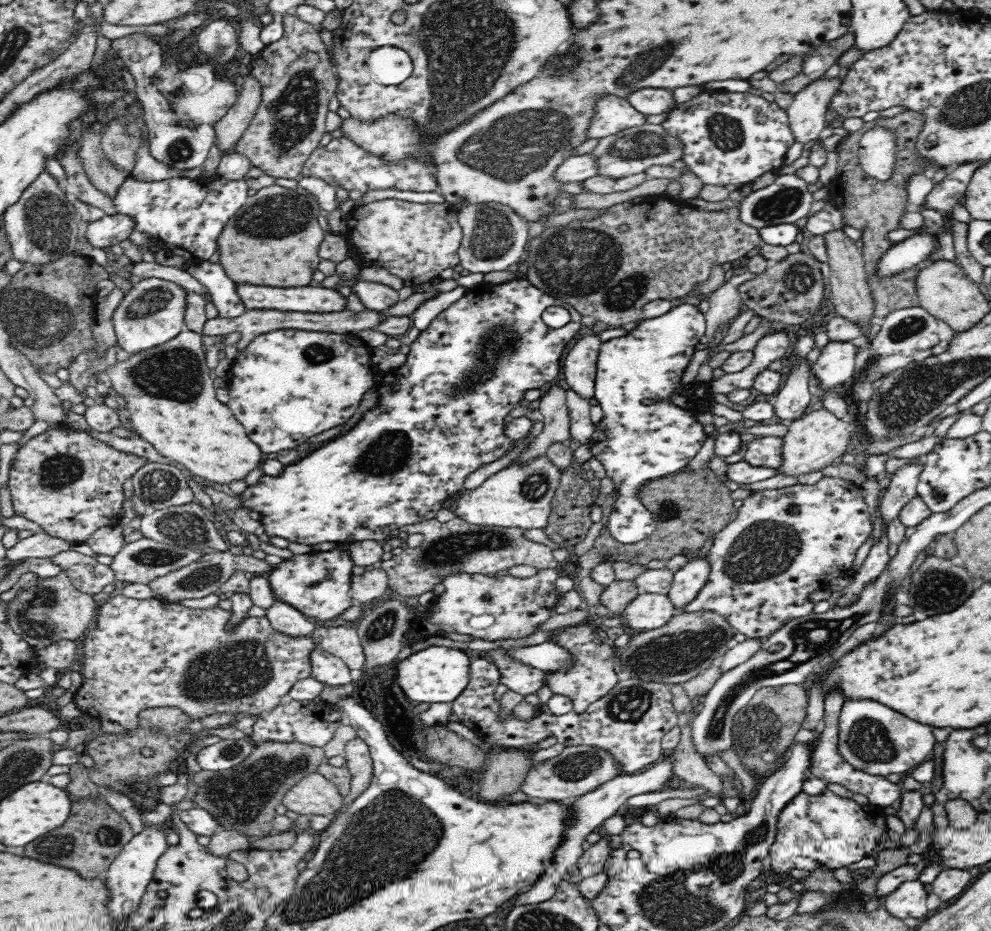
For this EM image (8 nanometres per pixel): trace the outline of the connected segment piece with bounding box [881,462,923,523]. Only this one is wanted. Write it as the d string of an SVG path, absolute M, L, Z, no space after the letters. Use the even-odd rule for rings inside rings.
M923 463L906 465L896 471L888 482L888 488L881 500L881 515L885 522L899 516L900 511L917 495L918 478Z

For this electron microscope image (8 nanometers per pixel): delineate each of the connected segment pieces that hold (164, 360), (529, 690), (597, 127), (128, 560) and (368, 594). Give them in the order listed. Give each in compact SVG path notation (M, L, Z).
M185 330L161 346L132 354L123 362L117 361L103 372L110 378L111 390L117 394L120 407L128 412L128 421L136 434L152 444L162 456L180 462L193 475L210 483L230 484L234 480L244 479L250 470L260 467L264 461L264 453L248 438L230 407L216 398L213 380L208 375L210 368L205 360L202 338L198 333Z
M504 649L501 655L490 658L499 668L501 683L523 697L536 693L544 685L544 671L516 661L508 657L506 652Z
M600 94L594 102L594 112L586 130L586 140L604 138L621 130L644 124L644 114L639 113L626 98L613 94Z
M141 537L132 543L125 544L119 554L113 557L113 562L109 566L114 571L116 580L148 584L148 582L152 582L155 578L189 566L200 558L201 555L196 548L190 549L190 546L174 545L172 542L159 543L152 539Z
M382 568L369 569L351 578L350 596L357 604L376 602L389 591L388 575Z

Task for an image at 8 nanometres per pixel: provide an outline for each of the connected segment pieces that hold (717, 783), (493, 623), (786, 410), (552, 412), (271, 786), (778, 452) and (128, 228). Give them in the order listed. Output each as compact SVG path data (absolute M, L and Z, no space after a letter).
M690 727L679 730L679 735L680 741L670 755L674 776L718 795L722 790L722 782L719 776L708 768L706 758L697 752Z
M556 569L540 570L528 578L512 575L490 577L470 573L452 573L438 576L438 582L447 584L447 592L436 596L428 609L415 615L404 634L402 647L410 647L413 642L429 636L448 637L452 632L468 634L484 640L508 640L524 638L535 632L536 626L546 622L555 614L555 606L561 594L554 582L561 576Z
M802 362L797 368L787 373L786 384L776 393L775 404L773 404L776 421L785 424L802 418L811 400L810 393L808 393L807 362Z
M550 385L539 400L538 410L544 416L544 430L517 458L521 462L534 456L546 455L550 442L568 443L572 438L566 391L560 386Z
M298 742L258 743L254 752L233 768L218 771L201 769L188 774L189 781L197 789L192 801L194 806L208 811L222 830L240 832L247 838L268 837L275 833L276 807L284 802L288 790L308 774L316 773L318 766L326 762L322 747Z
M779 437L748 438L748 448L742 459L754 467L778 469L782 466L782 439Z
M106 214L99 220L89 222L84 235L92 246L103 250L128 239L135 230L136 221L128 215Z

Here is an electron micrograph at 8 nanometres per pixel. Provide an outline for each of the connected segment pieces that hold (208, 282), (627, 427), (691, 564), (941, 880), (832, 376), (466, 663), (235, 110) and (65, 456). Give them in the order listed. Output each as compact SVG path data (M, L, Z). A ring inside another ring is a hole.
M201 261L187 271L210 292L218 318L238 318L247 310L238 296L236 284L226 276L220 263Z
M680 304L674 306L663 316L654 319L642 319L640 325L634 328L622 338L612 338L601 345L597 359L596 378L594 380L594 396L604 411L604 418L595 424L595 433L588 441L593 458L599 460L607 477L614 483L614 510L612 510L607 522L608 529L614 540L624 544L634 544L644 540L646 536L657 529L656 519L653 514L641 503L639 494L643 486L654 479L677 473L684 468L698 451L705 450L704 441L706 432L700 422L696 422L694 414L703 412L712 404L712 394L709 383L702 383L699 389L693 389L684 396L677 394L682 388L680 377L687 368L692 355L696 351L695 345L705 335L706 314L705 305L694 306L692 304ZM646 398L656 401L648 406L642 403ZM694 400L698 410L692 408Z
M705 558L689 560L681 570L673 574L673 582L668 592L674 609L682 612L682 608L689 605L708 580L711 567Z
M948 868L940 871L931 882L932 893L940 897L940 901L952 901L963 894L963 890L970 886L972 874L959 868Z
M829 341L821 349L820 357L812 370L818 376L818 380L826 386L826 391L845 383L854 376L857 352L857 347L852 341Z
M430 646L399 662L396 678L404 695L414 700L414 704L452 703L469 683L470 664L470 658L465 651L445 646Z
M249 76L241 88L237 101L232 105L215 127L215 143L221 152L228 152L234 148L234 142L244 134L247 126L256 114L258 106L261 105L261 94L258 80Z
M67 425L66 427L57 427L54 429L48 429L43 434L38 434L28 439L18 450L15 456L15 463L9 470L9 491L11 495L11 501L15 514L29 521L36 522L43 532L56 537L62 538L68 541L70 544L85 542L87 538L96 530L101 529L103 526L112 526L120 524L120 514L122 505L125 503L125 494L123 493L122 486L126 479L132 478L136 471L141 466L146 466L149 463L147 458L132 454L131 452L124 452L123 450L116 450L114 446L110 446L97 438L94 438L90 433L85 431L77 431L72 426Z

